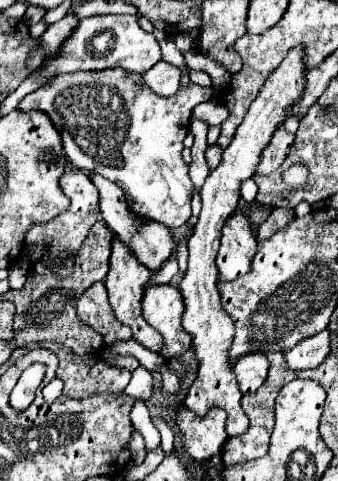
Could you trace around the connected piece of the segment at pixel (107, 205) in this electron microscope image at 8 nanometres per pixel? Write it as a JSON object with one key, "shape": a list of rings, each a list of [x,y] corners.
{"shape":[[[93,175],[91,177],[95,187],[99,189],[99,203],[101,203],[101,217],[105,219],[105,223],[115,231],[115,235],[119,239],[123,239],[123,243],[127,247],[131,247],[131,251],[135,251],[135,257],[151,271],[159,269],[161,263],[173,253],[175,241],[169,233],[169,229],[165,225],[155,223],[153,219],[147,219],[147,223],[143,223],[143,219],[135,219],[135,215],[131,215],[131,207],[127,207],[127,199],[123,195],[123,191],[109,179],[101,177],[101,175]]]}

